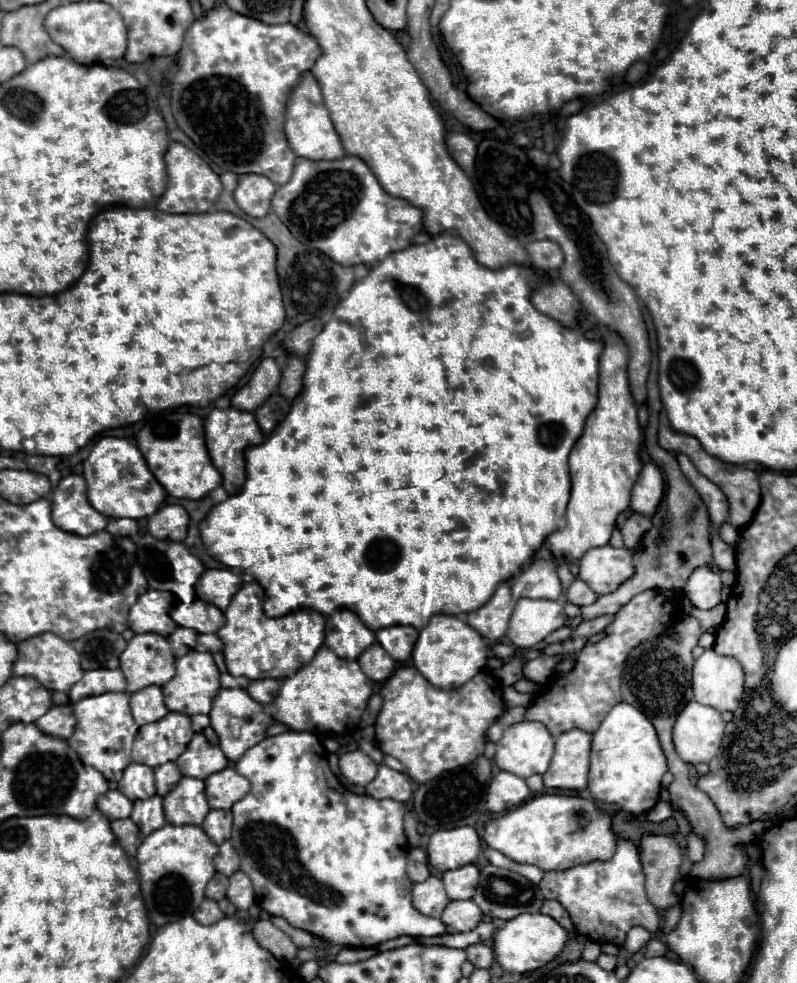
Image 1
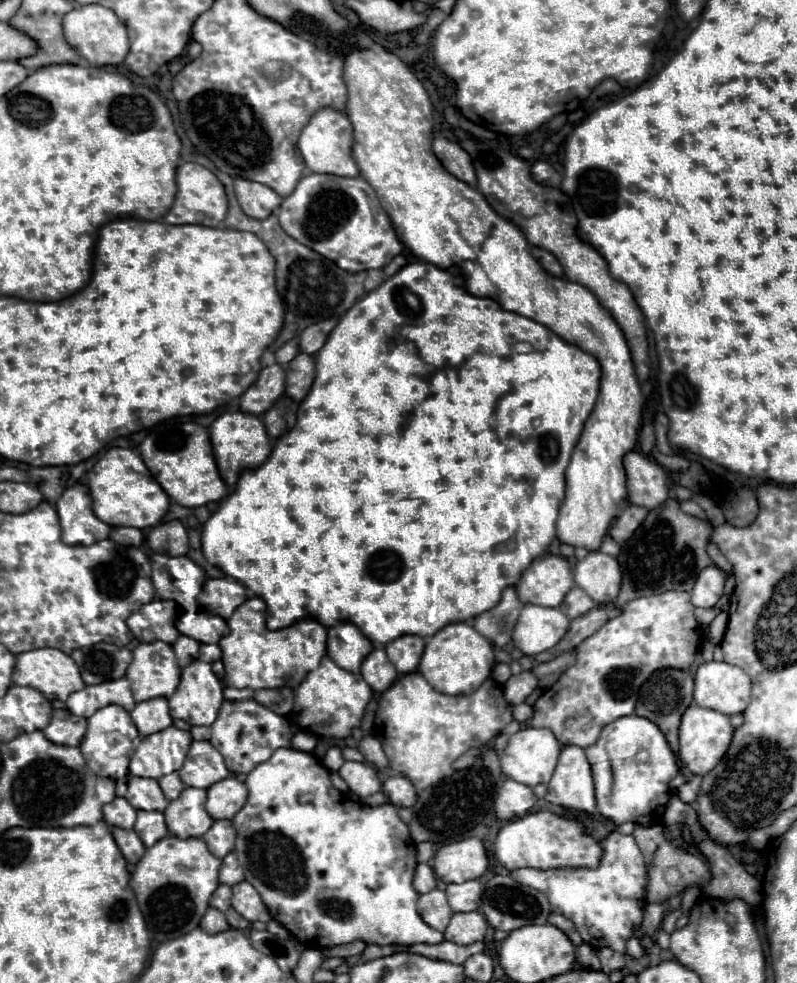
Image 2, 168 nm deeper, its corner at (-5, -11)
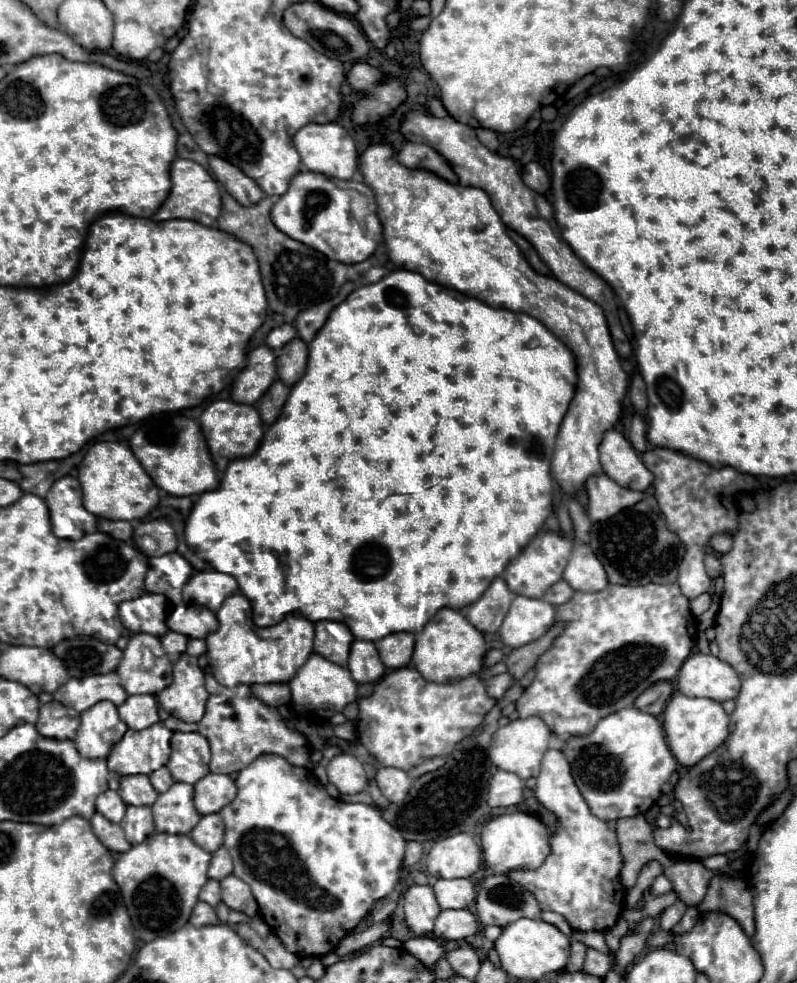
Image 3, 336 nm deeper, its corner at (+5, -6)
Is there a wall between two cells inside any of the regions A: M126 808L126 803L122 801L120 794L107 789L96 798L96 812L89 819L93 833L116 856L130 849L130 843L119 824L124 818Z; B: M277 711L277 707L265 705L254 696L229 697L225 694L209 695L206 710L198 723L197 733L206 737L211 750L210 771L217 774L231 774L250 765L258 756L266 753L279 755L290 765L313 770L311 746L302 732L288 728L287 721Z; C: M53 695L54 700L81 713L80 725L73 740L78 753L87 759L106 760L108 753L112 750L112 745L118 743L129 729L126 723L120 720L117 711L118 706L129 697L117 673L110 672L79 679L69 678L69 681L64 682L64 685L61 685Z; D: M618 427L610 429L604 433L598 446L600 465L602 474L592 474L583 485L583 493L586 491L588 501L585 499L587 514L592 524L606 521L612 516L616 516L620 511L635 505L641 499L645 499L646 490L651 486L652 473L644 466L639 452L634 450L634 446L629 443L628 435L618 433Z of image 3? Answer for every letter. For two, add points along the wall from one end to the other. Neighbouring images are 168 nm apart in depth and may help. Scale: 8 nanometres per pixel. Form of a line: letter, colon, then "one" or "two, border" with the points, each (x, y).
A: two, border (96, 812), (107, 818), (118, 823)
B: one
C: two, border (117, 707), (111, 701), (105, 699), (96, 702), (81, 714)
D: two, border (603, 473), (622, 486), (636, 490), (645, 490)

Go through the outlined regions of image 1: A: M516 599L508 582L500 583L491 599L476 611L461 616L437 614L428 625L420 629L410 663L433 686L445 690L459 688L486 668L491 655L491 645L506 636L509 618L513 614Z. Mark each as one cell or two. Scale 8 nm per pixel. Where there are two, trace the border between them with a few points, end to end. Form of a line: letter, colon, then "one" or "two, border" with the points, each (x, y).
A: two, border (464, 618), (477, 631), (490, 645)

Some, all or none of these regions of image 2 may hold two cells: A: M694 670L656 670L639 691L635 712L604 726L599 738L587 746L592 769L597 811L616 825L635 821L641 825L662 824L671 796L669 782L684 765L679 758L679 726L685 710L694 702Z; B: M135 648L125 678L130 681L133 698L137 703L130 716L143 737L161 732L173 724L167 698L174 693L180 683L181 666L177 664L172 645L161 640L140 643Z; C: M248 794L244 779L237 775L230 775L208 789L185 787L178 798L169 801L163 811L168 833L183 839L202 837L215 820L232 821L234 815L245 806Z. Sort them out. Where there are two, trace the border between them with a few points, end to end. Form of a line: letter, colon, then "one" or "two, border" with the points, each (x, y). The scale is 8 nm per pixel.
A: two, border (632, 713), (646, 717), (659, 729), (671, 749), (680, 771)
B: two, border (166, 698), (159, 696), (136, 702)
C: two, border (207, 789), (204, 807), (207, 814), (214, 821)

